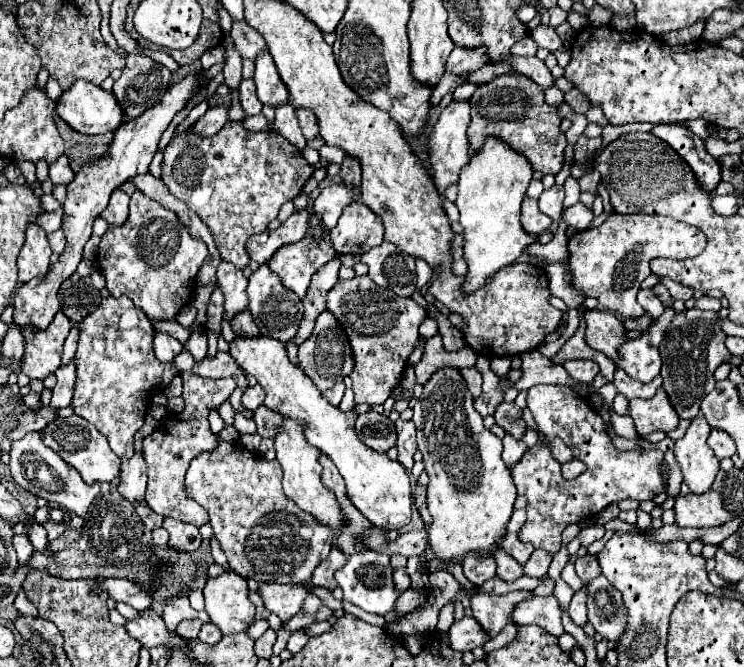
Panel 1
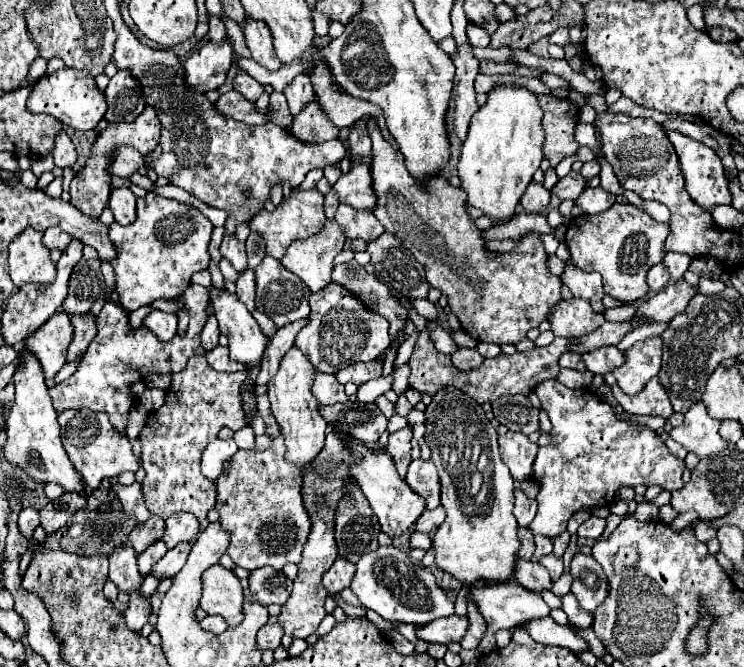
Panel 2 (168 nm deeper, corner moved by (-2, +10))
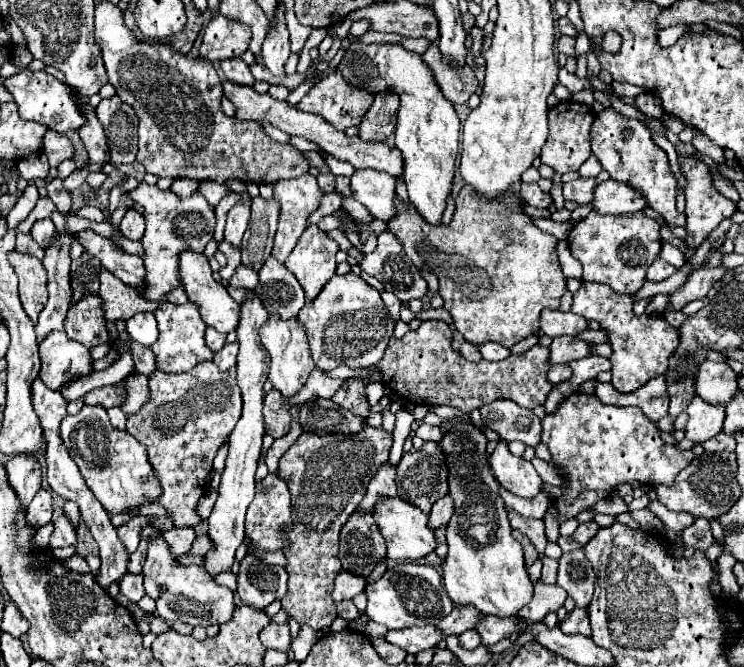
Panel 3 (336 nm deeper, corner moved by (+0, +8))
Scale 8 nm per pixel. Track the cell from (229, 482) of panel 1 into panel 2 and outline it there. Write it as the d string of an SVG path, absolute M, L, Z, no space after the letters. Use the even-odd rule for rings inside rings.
M276 437L276 441L272 441L270 449L266 451L238 451L232 459L232 469L228 473L222 473L216 479L216 509L220 513L220 521L224 525L224 529L228 529L232 533L230 539L230 547L228 547L228 555L232 557L232 561L238 567L244 567L248 571L258 569L258 567L274 567L274 569L282 569L284 563L298 563L302 559L302 547L308 539L310 533L310 517L304 509L302 503L302 495L300 495L300 487L302 487L302 475L300 471L286 461L284 457L286 449L284 449L284 437Z

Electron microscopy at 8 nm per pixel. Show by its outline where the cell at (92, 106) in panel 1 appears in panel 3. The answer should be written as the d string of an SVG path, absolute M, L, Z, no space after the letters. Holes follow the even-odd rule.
M22 71L14 77L8 77L4 81L4 85L12 93L22 119L38 121L38 123L42 123L48 129L54 129L58 133L80 129L86 123L86 115L80 109L80 95L68 83L58 81L54 75L50 75L46 71L36 71L36 73Z

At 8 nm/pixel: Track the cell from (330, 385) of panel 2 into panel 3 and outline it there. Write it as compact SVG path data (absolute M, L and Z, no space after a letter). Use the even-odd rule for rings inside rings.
M422 321L416 331L408 331L402 339L390 339L382 363L378 363L378 373L364 379L352 379L346 383L346 387L342 387L342 391L336 391L332 401L354 411L356 415L368 417L370 405L364 397L364 385L370 381L382 381L406 401L424 405L452 405L462 413L472 413L474 409L480 409L494 399L512 399L526 409L534 409L546 401L546 395L552 389L552 383L546 377L550 369L548 347L534 345L526 353L510 355L502 361L482 359L478 363L470 363L452 349L450 341L452 327L448 323Z

